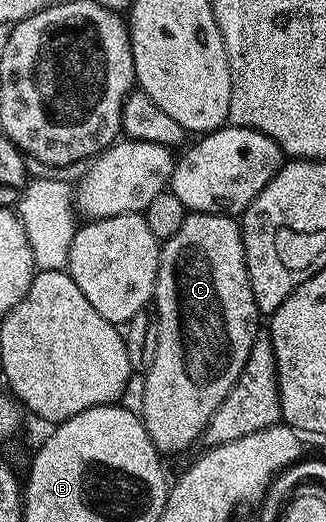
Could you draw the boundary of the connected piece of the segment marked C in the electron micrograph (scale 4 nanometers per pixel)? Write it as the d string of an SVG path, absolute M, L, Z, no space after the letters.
M190 212L184 226L161 245L158 281L154 287L153 307L158 314L156 358L144 373L142 384L142 425L148 430L159 453L182 452L206 431L212 414L232 390L252 342L260 334L260 313L246 269L246 255L239 221L217 212Z

